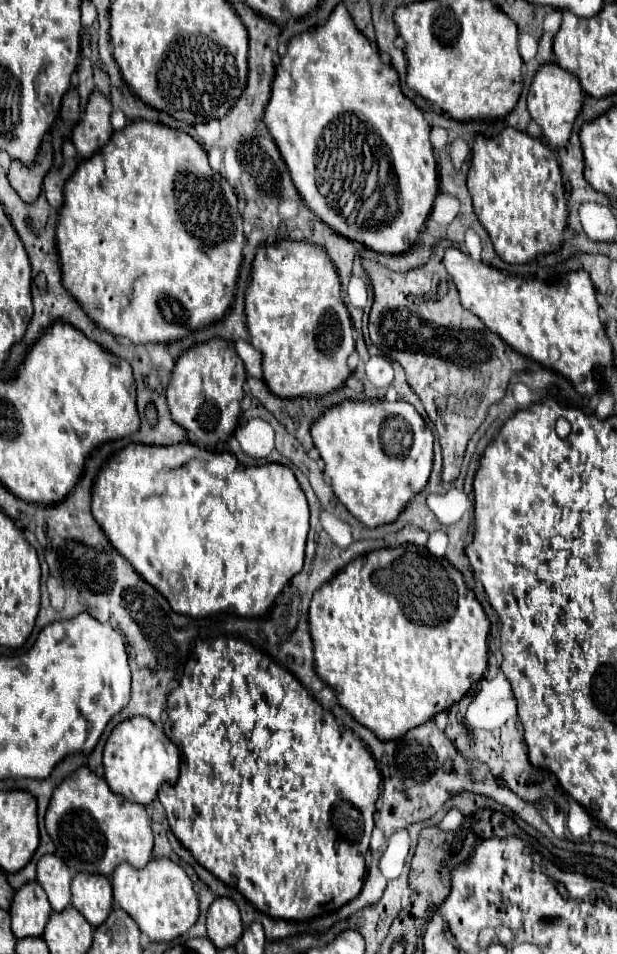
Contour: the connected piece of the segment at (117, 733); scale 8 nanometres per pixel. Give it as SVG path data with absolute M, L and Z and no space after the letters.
M132 717L118 723L104 747L104 779L110 789L132 803L150 805L162 783L174 783L180 771L180 751L146 717Z

